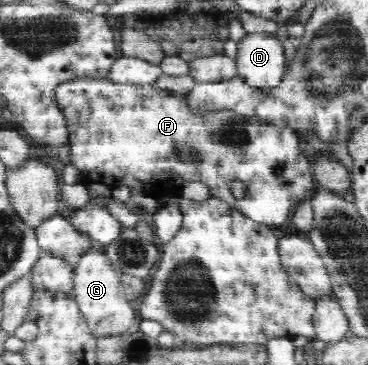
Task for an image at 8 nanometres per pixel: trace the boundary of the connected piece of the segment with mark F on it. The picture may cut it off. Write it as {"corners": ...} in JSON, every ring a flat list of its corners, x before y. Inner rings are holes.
{"corners":[[78,78,76,80,66,81,58,85,57,89,54,89,54,97,57,98,58,108,62,109,62,112,66,116,66,126,70,130,70,149,65,154,65,160,80,170,84,182,102,183,102,185,112,190,120,186,132,187,134,191,142,195,148,195,148,197,156,197,156,199,164,203,178,199,181,195,182,185,190,184,194,181,202,182,208,185,212,197,225,201,228,205,231,205,231,207,236,208,238,212,242,213,242,216,246,216,246,218,256,222,256,224,264,223,264,225,272,229,278,227,278,225,282,225,284,223,282,219,288,219,290,217,292,209,296,207,294,201,304,201,304,199,308,199,314,193,315,179,312,179,312,175,310,175,312,171,311,162,306,159,304,152,300,151,300,139,298,139,296,131,286,126,274,127,272,123,262,122,254,116,240,116,238,112,229,109,214,109,213,112,194,112,189,107,189,97,186,94,154,88,152,84,116,84,116,82,108,80,108,78],[176,147,193,151,195,158,192,160,190,156,176,152],[234,179,240,179,240,181,244,182,246,186,244,198,237,199,232,196,232,192,228,188,228,183]]}

